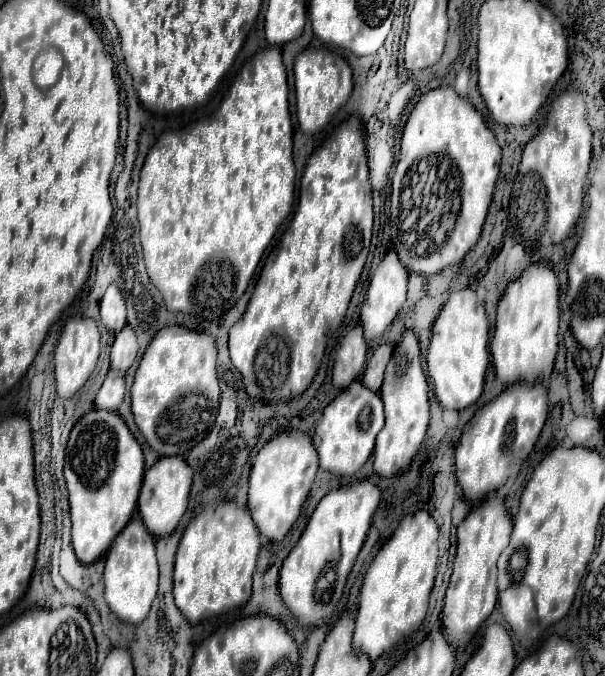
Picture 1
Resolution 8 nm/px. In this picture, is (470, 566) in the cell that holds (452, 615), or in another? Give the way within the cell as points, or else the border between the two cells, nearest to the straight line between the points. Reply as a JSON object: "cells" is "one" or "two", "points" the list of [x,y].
{"cells":"one","points":[[463,592]]}

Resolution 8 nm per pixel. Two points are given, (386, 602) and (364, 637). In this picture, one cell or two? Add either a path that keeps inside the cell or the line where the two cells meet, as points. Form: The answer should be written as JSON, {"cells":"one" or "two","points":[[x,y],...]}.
{"cells":"one","points":[[378,618]]}

